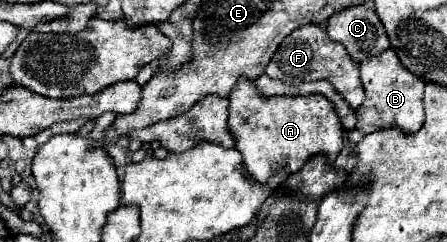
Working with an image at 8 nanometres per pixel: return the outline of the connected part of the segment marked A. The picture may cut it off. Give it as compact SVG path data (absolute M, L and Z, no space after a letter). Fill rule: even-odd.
M243 80L231 92L229 102L229 128L235 136L235 148L241 152L249 174L261 184L267 184L275 172L297 172L317 154L335 160L343 148L343 126L335 106L321 94L263 98L251 80Z

